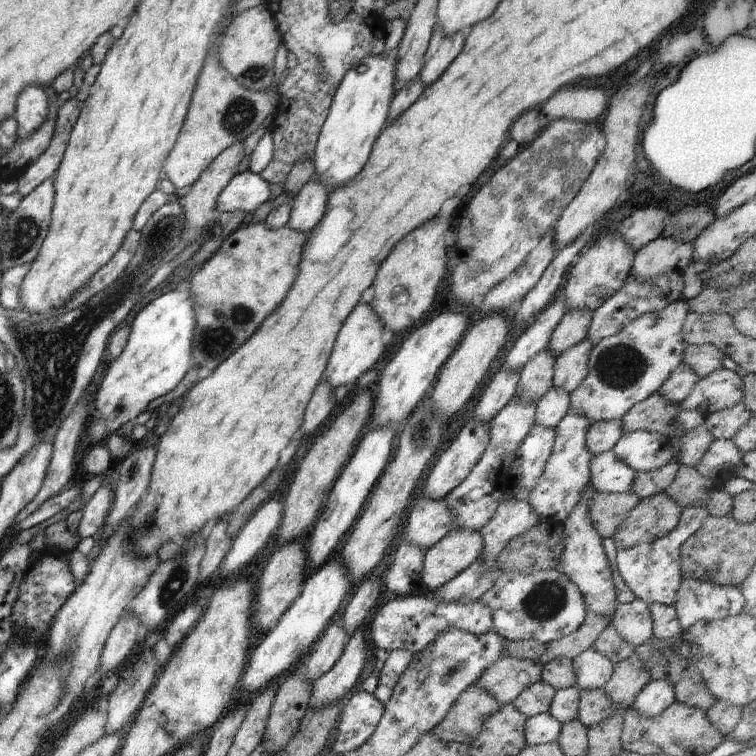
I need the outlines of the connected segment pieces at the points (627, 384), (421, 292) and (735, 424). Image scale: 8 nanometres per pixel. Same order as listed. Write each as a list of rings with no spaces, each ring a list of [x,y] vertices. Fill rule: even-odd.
[[[688,300],[672,302],[664,310],[644,314],[629,322],[620,332],[595,343],[588,360],[588,376],[571,393],[570,409],[588,418],[591,423],[620,420],[624,414],[632,410],[632,406],[658,392],[660,386],[668,380],[669,374],[672,374],[672,370],[682,363],[687,342],[681,337],[680,331],[688,313]]]
[[[430,220],[430,222],[422,224],[408,238],[399,240],[380,265],[373,282],[374,297],[369,304],[384,324],[384,328],[388,328],[390,332],[404,332],[406,328],[412,328],[416,322],[420,322],[424,318],[422,314],[432,308],[432,302],[436,298],[436,287],[440,284],[447,269],[448,254],[444,234],[451,228],[451,222],[448,220]]]
[[[740,402],[701,419],[714,439],[732,439],[737,430],[740,430],[740,426],[754,415],[743,402]]]

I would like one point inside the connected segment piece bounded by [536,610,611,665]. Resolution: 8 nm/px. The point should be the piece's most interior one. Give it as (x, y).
(573, 645)

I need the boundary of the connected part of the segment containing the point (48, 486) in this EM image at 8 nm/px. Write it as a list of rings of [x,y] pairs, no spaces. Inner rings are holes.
[[[76,404],[72,408],[72,412],[66,416],[66,420],[62,422],[62,426],[56,432],[52,446],[52,458],[50,458],[50,466],[46,470],[46,478],[42,483],[42,488],[38,494],[28,503],[24,510],[18,512],[16,520],[17,524],[22,522],[24,518],[28,518],[32,512],[38,510],[38,507],[48,500],[51,496],[58,495],[58,492],[68,484],[68,481],[74,474],[75,459],[74,454],[77,451],[77,445],[80,439],[80,432],[87,419],[87,404]]]

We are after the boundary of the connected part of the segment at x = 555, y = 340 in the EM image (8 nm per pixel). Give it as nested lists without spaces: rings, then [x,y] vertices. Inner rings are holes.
[[[567,310],[554,328],[548,350],[557,357],[582,342],[588,334],[593,314],[594,310]]]

